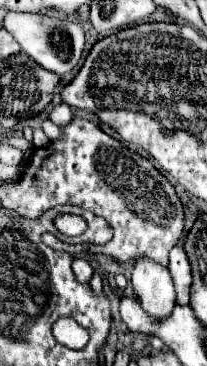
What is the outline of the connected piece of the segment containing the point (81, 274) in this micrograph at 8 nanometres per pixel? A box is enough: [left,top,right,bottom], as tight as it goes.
[73,258,93,282]

